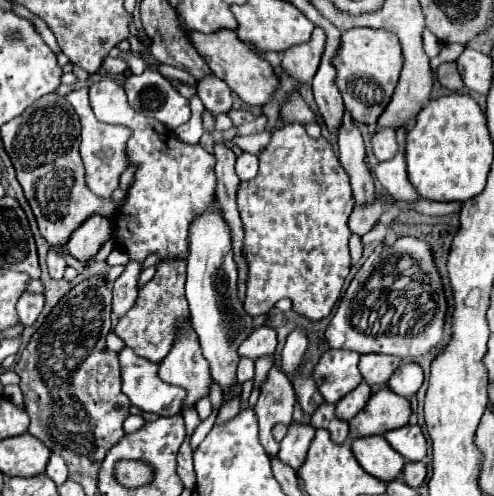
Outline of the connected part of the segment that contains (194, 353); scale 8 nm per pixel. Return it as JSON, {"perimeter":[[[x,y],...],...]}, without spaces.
{"perimeter":[[[190,319],[182,321],[170,353],[160,363],[160,377],[166,383],[174,383],[188,391],[184,407],[190,407],[200,397],[208,395],[212,377],[208,371],[208,361],[200,353],[198,335],[194,333]]]}

